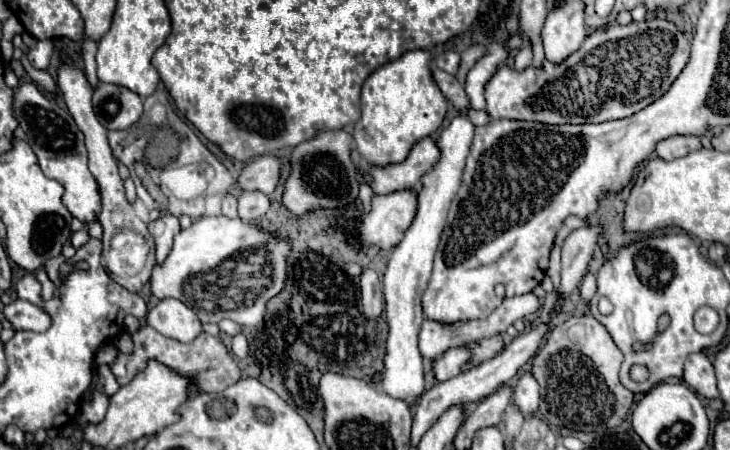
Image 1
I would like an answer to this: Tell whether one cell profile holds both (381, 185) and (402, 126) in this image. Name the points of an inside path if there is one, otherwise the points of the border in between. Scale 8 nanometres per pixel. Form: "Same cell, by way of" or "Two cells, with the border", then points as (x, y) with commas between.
Two cells, with the border (367, 167), (386, 167), (390, 164), (401, 164), (409, 156), (410, 150), (421, 139), (430, 136), (435, 137)

